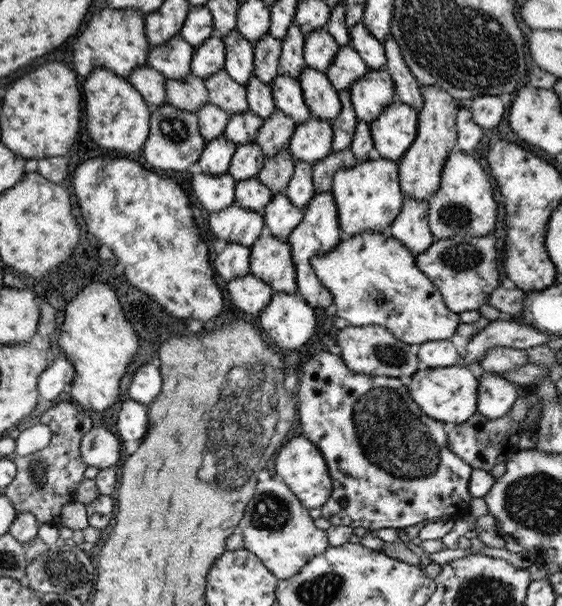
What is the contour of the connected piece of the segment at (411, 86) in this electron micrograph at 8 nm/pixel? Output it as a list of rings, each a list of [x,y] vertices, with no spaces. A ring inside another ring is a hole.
[[[386,37],[382,41],[384,58],[386,58],[385,71],[391,77],[396,98],[399,102],[413,108],[417,113],[423,107],[423,98],[419,83],[408,70],[400,53],[398,44],[392,37]]]

